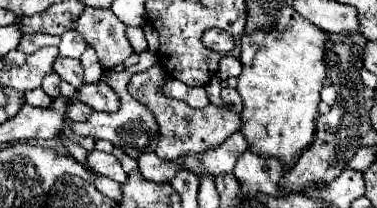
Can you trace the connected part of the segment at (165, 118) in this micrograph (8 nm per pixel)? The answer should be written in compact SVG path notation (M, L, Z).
M158 63L152 69L146 69L142 73L132 75L132 79L130 79L130 95L134 99L138 99L140 103L144 103L154 113L154 117L160 125L160 143L156 149L160 159L176 161L182 155L206 151L210 147L224 143L222 139L226 139L238 131L238 127L240 127L240 115L238 113L232 113L228 109L218 109L214 105L208 105L204 109L192 109L190 105L186 105L178 99L166 97L162 93L162 85L166 79L168 79L168 75Z

